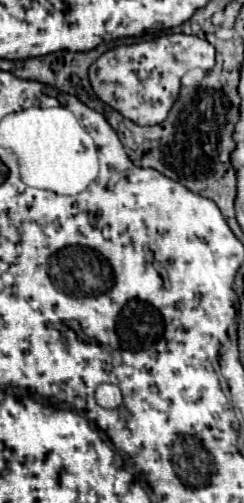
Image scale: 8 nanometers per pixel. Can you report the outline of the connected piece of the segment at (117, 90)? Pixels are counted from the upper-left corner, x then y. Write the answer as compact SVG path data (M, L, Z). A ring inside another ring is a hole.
M170 33L170 35L150 39L150 41L134 43L134 45L118 45L118 47L106 51L104 55L98 57L96 63L92 63L90 83L92 83L94 93L104 103L108 103L116 111L120 111L124 117L132 119L138 125L158 125L166 119L168 111L174 105L174 99L180 91L182 75L190 69L196 69L196 67L200 67L204 71L210 71L214 67L214 63L216 63L216 51L208 41L204 41L196 35L174 35L174 33Z

